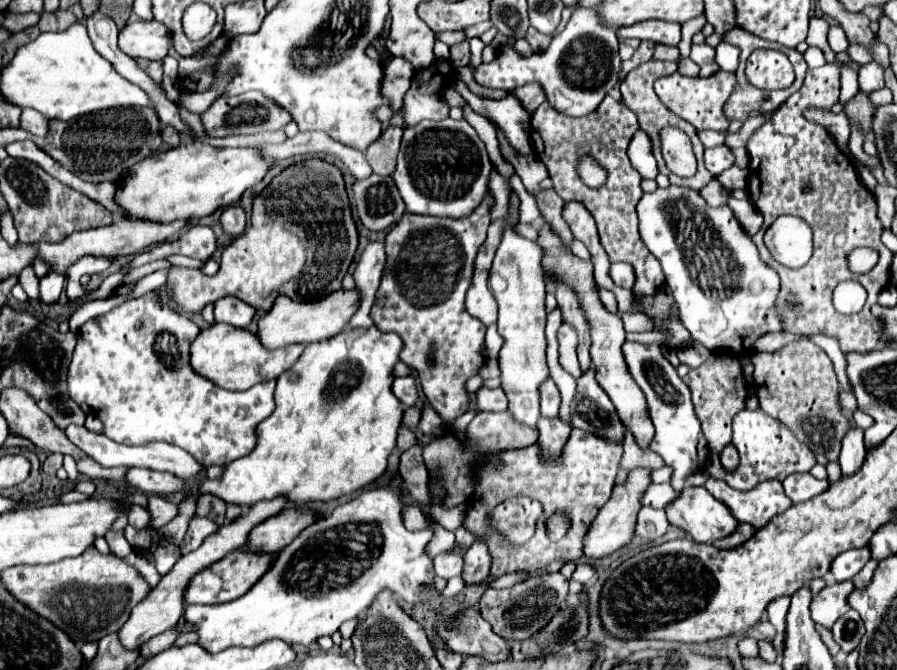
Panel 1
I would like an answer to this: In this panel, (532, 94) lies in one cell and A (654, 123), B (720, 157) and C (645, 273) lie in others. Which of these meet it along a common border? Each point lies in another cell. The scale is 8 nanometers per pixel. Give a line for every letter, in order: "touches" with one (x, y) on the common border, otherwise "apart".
A: apart
B: apart
C: touches (538, 107)

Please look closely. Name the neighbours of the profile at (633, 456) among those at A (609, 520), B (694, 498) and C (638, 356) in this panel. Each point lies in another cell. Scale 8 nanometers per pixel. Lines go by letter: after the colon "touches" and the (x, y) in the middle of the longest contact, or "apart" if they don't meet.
A: touches (641, 467)
B: apart
C: touches (657, 454)

